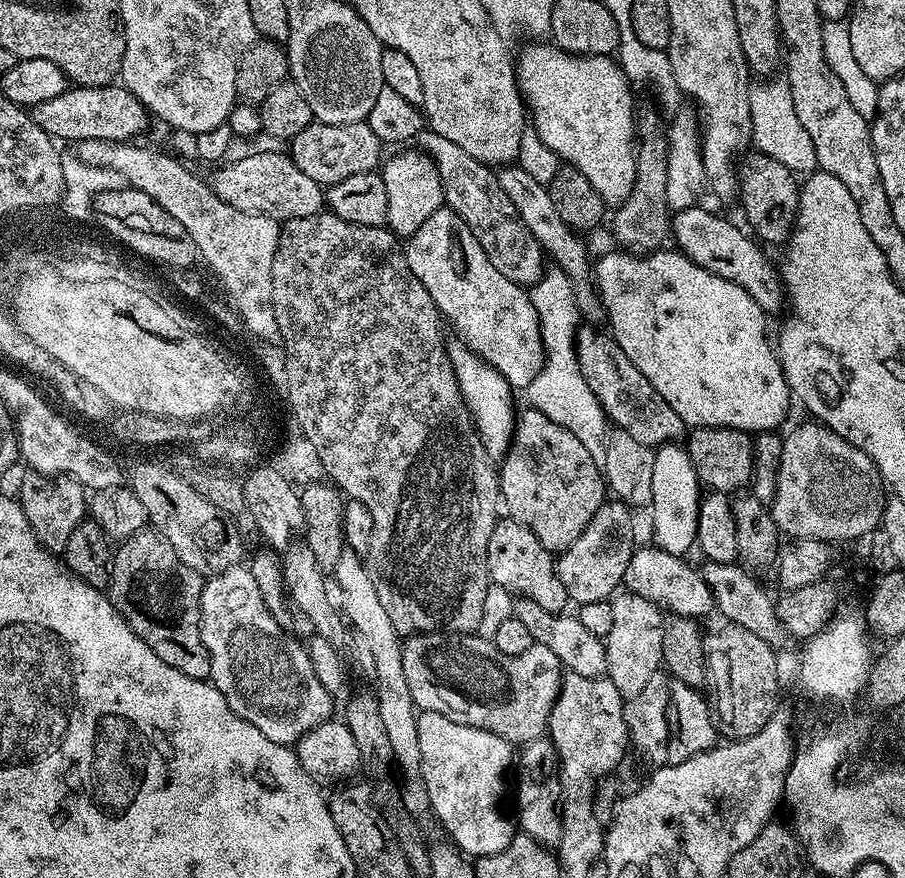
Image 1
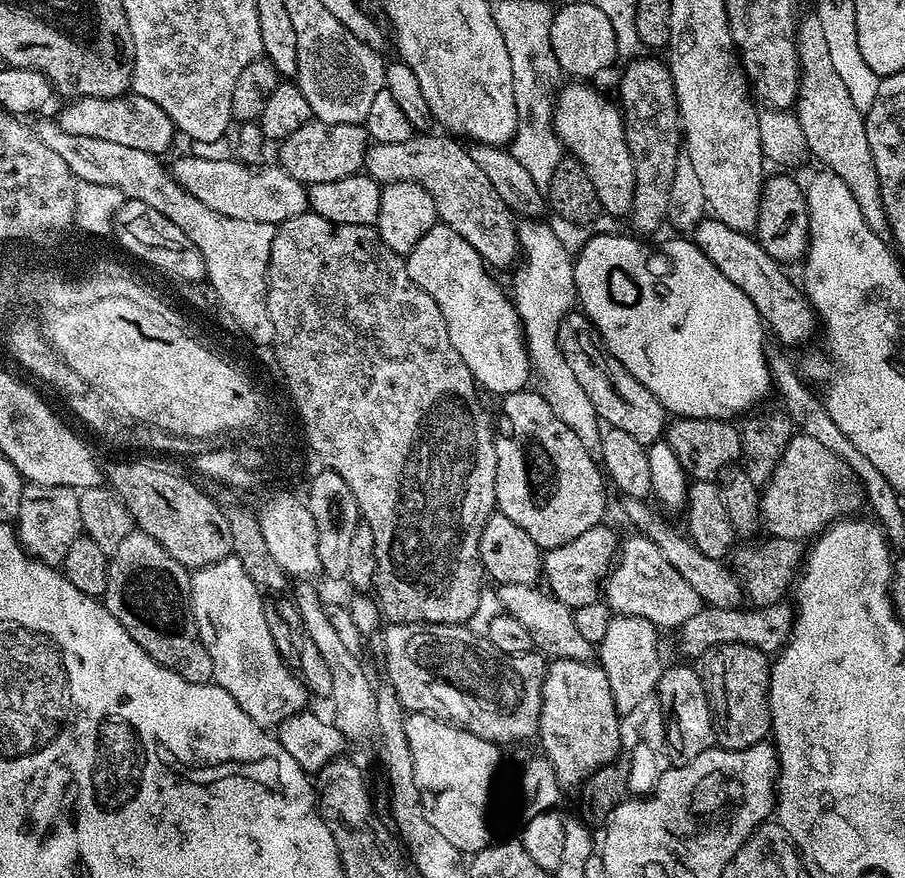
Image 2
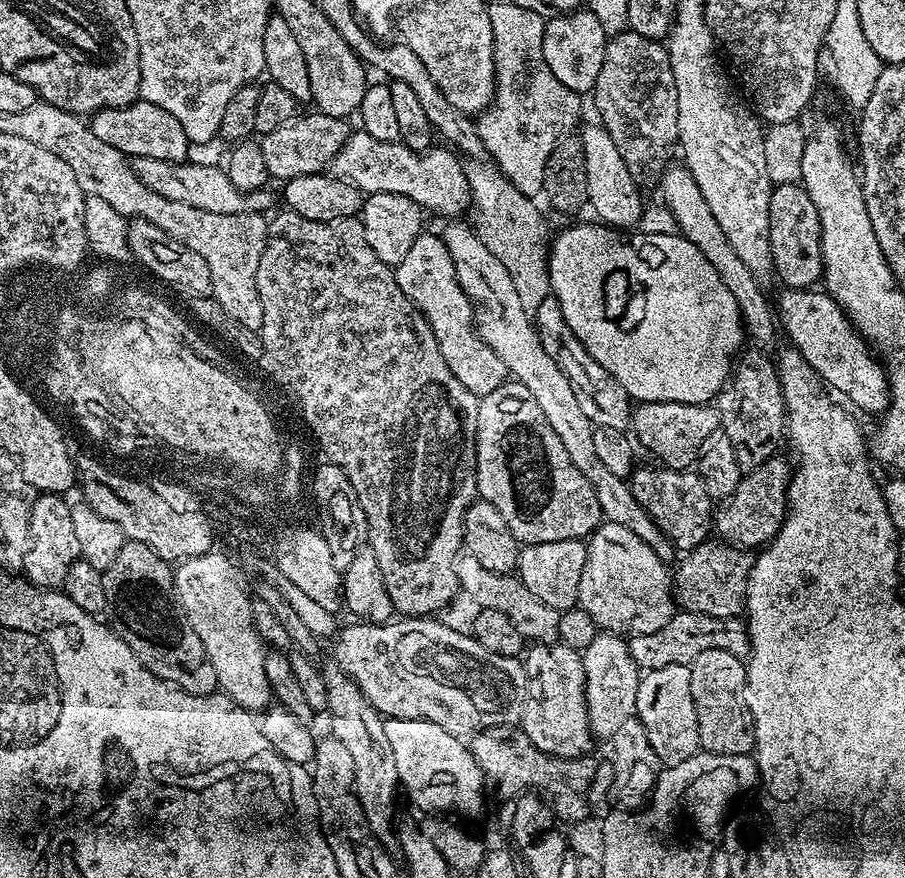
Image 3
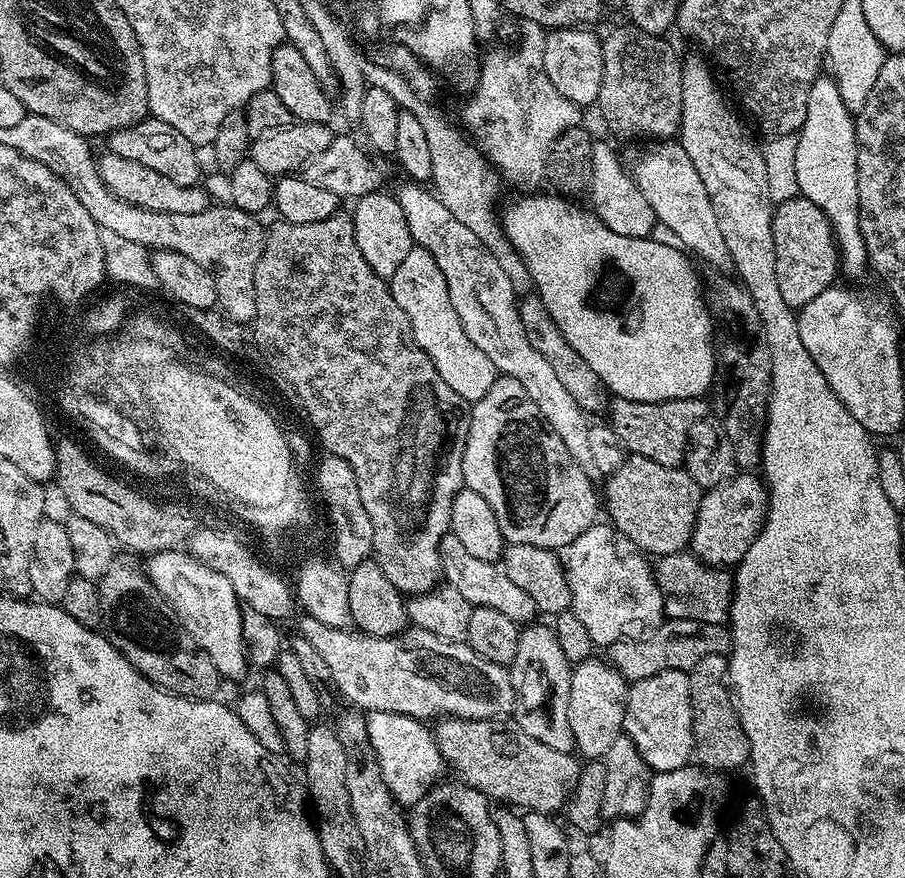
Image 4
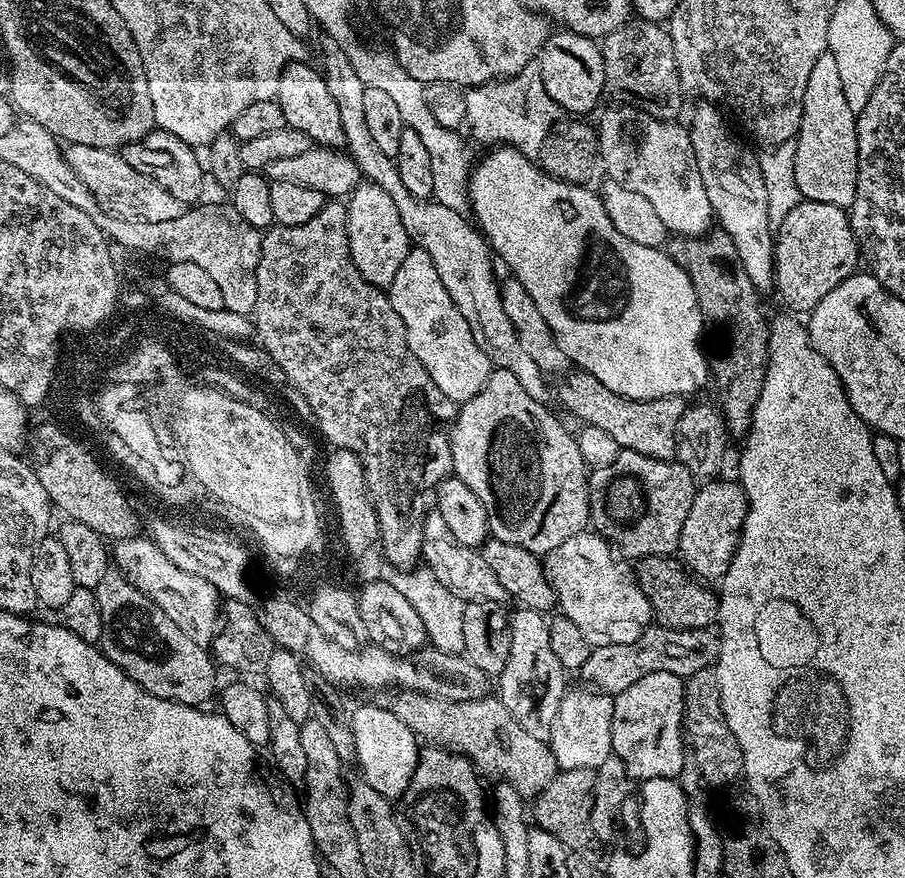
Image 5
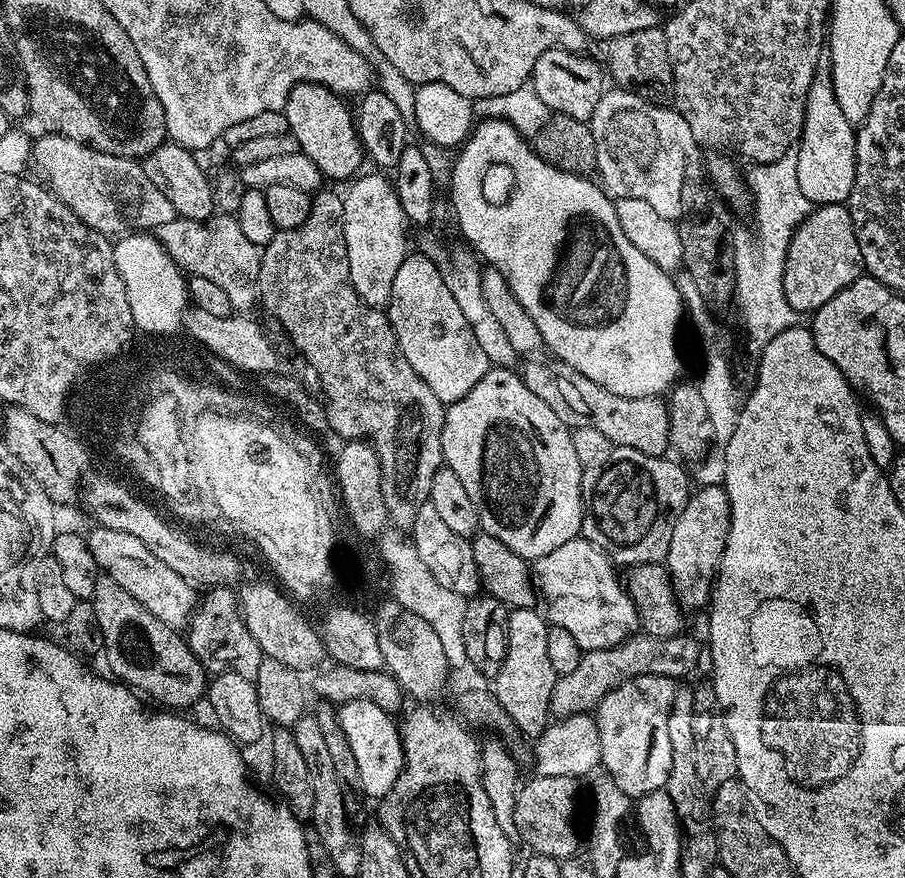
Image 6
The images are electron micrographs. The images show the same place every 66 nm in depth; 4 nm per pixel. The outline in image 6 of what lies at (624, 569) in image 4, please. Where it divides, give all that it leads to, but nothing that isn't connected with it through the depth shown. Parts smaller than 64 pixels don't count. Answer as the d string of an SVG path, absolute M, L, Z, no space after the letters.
M577 538L550 550L534 562L534 584L548 607L546 616L552 624L570 630L585 652L612 648L621 644L641 627L625 581L616 577L613 561L591 540Z

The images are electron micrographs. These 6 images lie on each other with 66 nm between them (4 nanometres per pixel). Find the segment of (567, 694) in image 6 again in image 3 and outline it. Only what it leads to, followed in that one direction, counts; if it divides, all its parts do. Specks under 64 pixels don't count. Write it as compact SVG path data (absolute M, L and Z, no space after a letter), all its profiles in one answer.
M683 611L673 615L672 620L666 622L666 626L649 631L649 636L640 636L636 641L631 641L632 659L641 669L651 670L671 664L691 665L698 658L698 654L703 654L706 650L726 650L739 656L749 651L750 632L743 619Z

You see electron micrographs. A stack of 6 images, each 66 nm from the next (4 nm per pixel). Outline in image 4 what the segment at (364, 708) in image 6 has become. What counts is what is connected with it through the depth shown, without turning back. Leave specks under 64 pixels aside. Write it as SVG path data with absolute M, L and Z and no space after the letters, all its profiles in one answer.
M370 712L368 722L368 741L376 755L382 778L392 797L401 806L417 804L437 783L440 771L446 767L441 745L427 732L425 725L413 716L402 716L393 712Z

